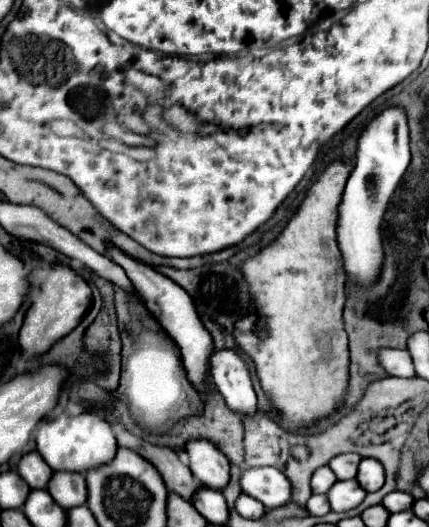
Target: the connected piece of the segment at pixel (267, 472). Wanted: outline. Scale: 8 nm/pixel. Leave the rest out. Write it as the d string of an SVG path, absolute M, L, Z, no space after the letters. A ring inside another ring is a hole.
M272 466L244 468L240 474L240 486L242 492L260 500L268 510L280 508L290 500L288 478Z

